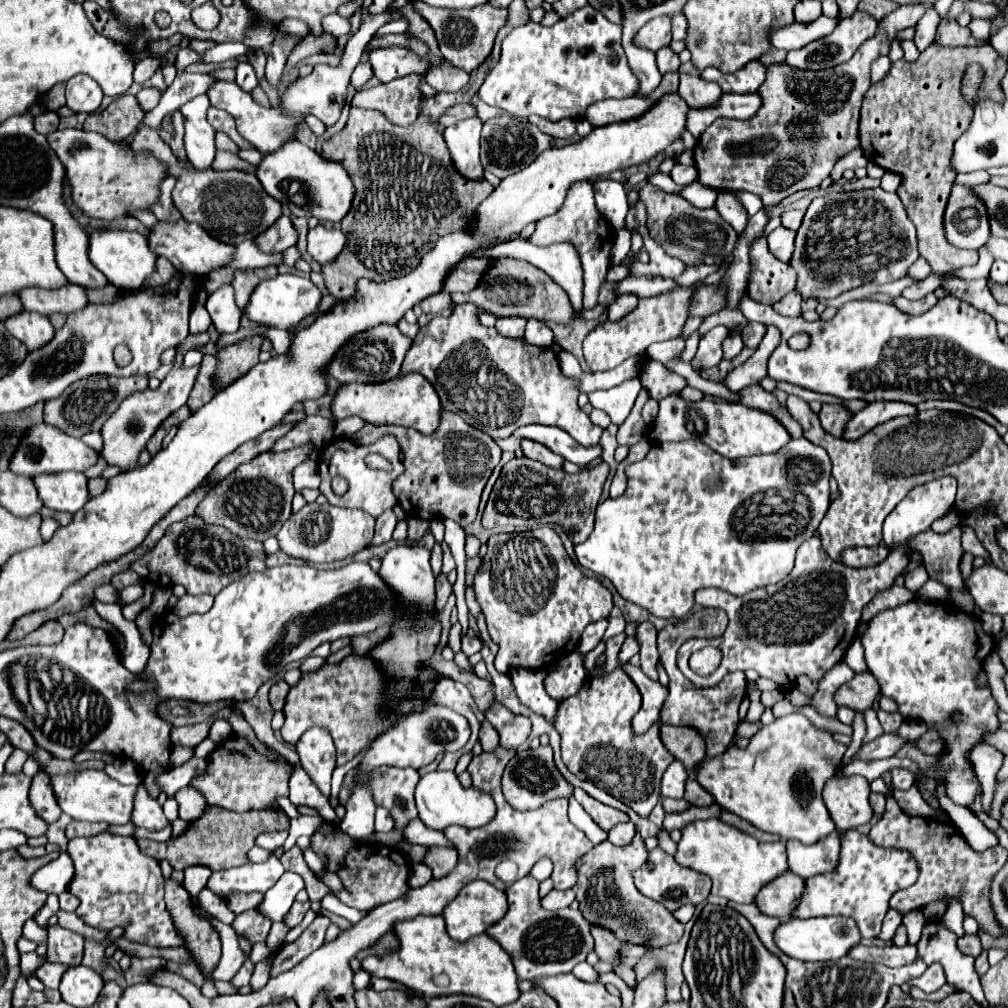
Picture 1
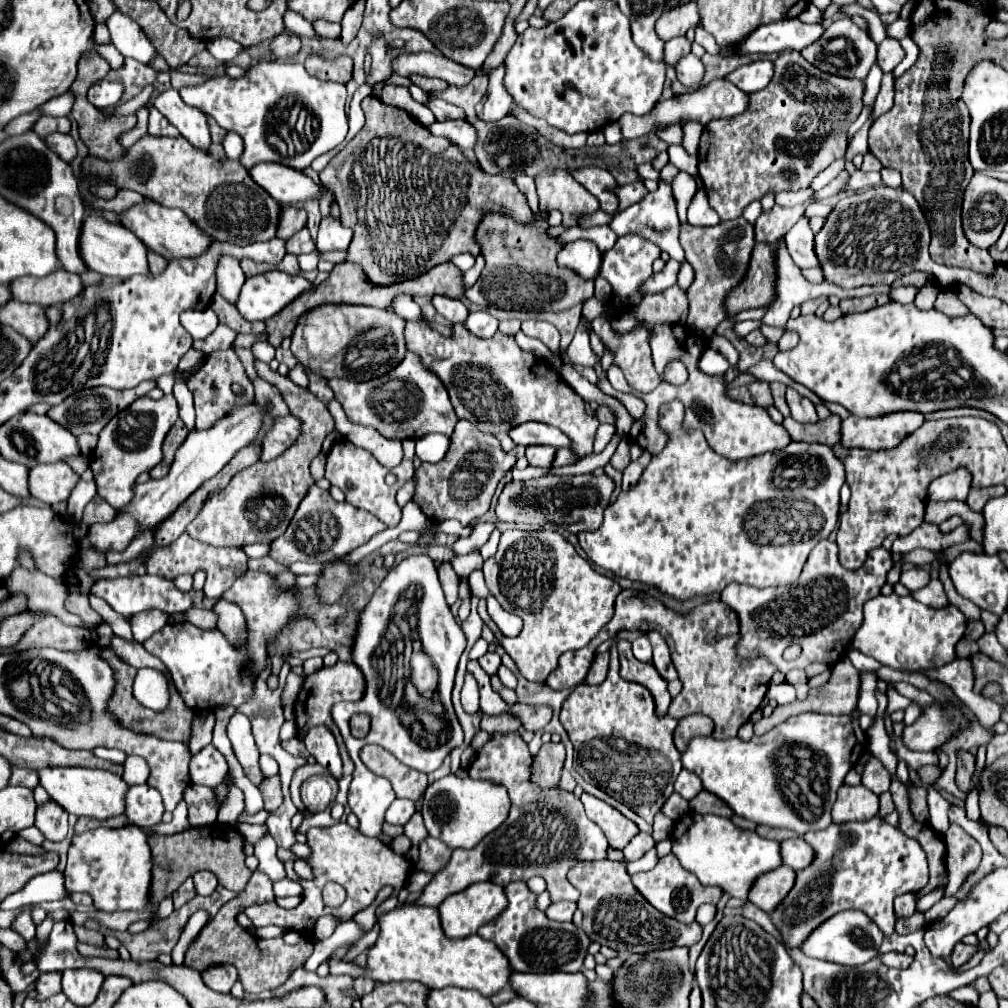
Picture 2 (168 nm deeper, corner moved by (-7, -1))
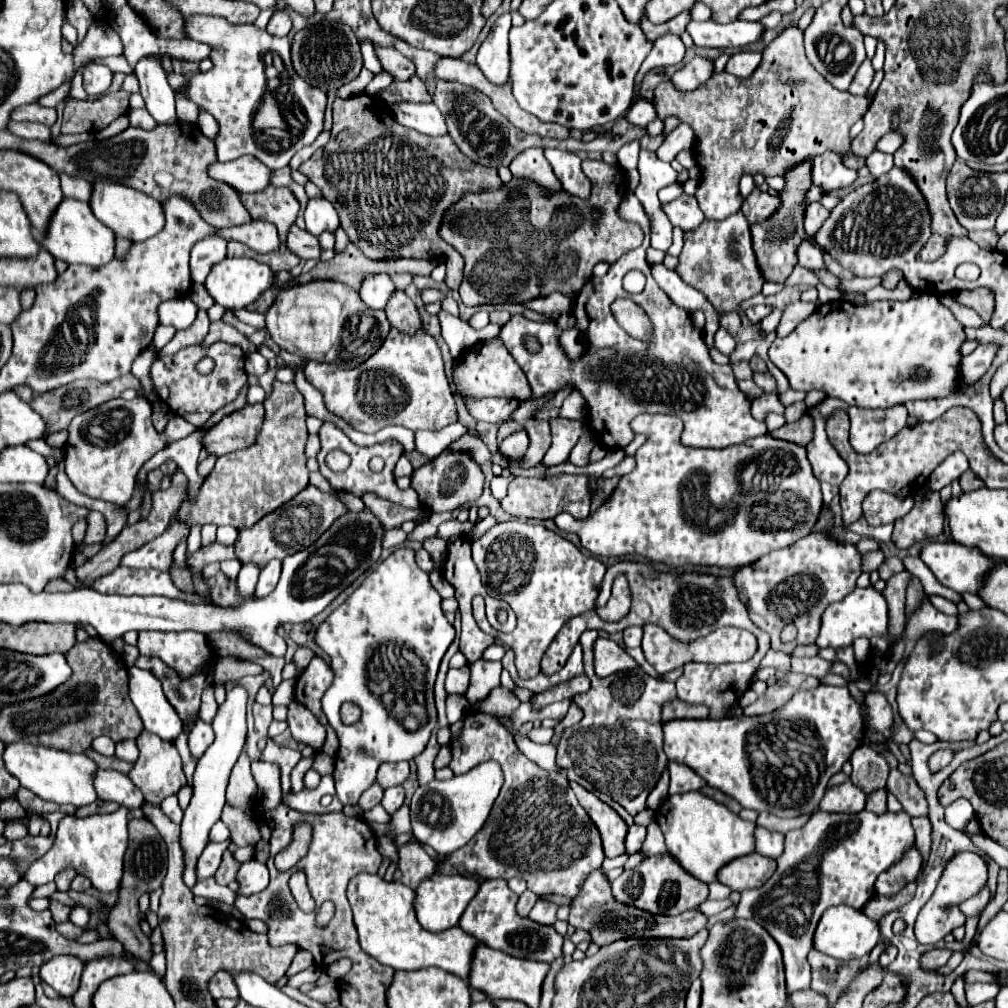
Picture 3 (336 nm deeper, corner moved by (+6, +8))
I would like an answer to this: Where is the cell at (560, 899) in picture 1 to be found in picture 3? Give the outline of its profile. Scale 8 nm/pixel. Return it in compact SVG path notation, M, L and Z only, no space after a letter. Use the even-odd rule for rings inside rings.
M537 900L537 904L533 906L533 910L529 914L529 920L537 922L537 924L543 924L543 926L553 926L555 920L557 920L555 912L557 912L557 904Z

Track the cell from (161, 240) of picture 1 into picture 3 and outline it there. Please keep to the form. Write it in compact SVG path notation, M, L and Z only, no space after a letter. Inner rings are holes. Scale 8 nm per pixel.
M95 182L93 184L93 194L89 200L89 206L93 204L93 214L107 226L113 230L115 236L127 238L131 242L143 242L151 236L155 236L157 232L163 230L165 226L165 218L163 218L163 208L157 200L153 200L151 196L123 186L123 184L109 184L109 182Z

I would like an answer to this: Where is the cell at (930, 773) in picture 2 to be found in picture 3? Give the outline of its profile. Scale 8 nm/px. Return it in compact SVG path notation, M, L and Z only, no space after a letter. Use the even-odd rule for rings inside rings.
M939 750L939 752L935 752L935 754L929 758L929 768L931 768L931 770L941 770L941 768L945 768L945 766L953 760L953 756L955 756L953 750Z

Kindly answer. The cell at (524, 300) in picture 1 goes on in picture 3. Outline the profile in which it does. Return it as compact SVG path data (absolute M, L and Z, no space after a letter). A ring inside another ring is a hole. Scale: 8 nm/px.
M583 160L583 172L591 182L591 196L587 200L579 200L567 192L551 192L533 180L513 178L497 190L467 192L467 196L461 196L445 210L439 236L443 236L443 240L451 244L465 260L465 278L459 288L465 306L521 304L551 292L561 292L575 298L583 284L591 278L595 264L613 264L625 252L643 242L643 230L639 224L631 224L617 214L627 188L623 170L603 160ZM593 212L599 212L597 220L593 218Z

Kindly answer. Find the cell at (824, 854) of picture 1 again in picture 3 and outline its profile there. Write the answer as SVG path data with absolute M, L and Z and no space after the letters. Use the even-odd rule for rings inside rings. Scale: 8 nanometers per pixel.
M755 828L755 850L767 858L777 858L783 852L783 834L769 832L765 828Z

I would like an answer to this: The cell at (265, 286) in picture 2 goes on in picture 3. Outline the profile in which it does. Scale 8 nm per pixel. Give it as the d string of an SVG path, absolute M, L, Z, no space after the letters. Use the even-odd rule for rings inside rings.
M225 258L211 268L205 288L217 304L245 308L273 286L273 276L269 266L253 258Z

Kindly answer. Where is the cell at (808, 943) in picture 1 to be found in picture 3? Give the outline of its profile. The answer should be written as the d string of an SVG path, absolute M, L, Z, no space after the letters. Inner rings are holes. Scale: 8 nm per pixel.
M833 906L827 908L825 914L819 920L817 932L815 932L815 948L827 956L839 958L839 960L855 960L867 956L881 940L879 924L871 918L867 918L861 910L849 908L849 906Z

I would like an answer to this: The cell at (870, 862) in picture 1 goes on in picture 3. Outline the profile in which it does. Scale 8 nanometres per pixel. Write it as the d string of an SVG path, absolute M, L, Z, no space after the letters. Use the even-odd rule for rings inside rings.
M863 810L863 812L859 812L859 814L827 814L827 812L815 812L813 816L811 816L811 820L803 826L803 828L799 828L799 830L791 830L791 832L787 832L785 834L785 850L783 850L783 854L777 858L777 868L775 868L775 872L773 872L773 876L761 886L761 888L753 888L753 890L747 890L747 892L741 892L741 900L739 900L739 904L737 904L737 910L735 910L735 918L751 918L751 920L755 920L757 924L761 924L775 940L777 940L777 944L781 946L781 952L783 952L783 962L785 962L785 976L787 976L787 994L793 994L793 992L797 992L797 990L807 990L809 988L809 984L811 984L811 966L809 966L809 962L807 962L807 954L811 952L811 948L813 948L813 934L815 934L815 928L817 928L817 924L819 924L819 918L821 918L821 914L827 910L827 908L831 908L831 906L839 906L839 904L845 904L845 906L853 906L853 908L857 908L857 910L861 910L871 898L873 898L873 894L875 894L875 880L877 880L877 876L881 874L881 872L885 872L889 866L893 866L897 860L901 860L901 856L905 854L905 850L911 846L915 842L915 834L913 834L913 826L911 826L911 816L907 814L907 812L885 812L885 814L881 814L881 816L877 816L877 814L873 814L873 812L867 812L867 810ZM839 828L845 828L845 832L843 832L843 836L839 834ZM813 858L817 858L815 862L813 862ZM803 862L813 862L813 868L815 868L815 880L817 880L817 884L813 884L811 880L807 880L805 882L805 878L803 880L797 880L795 878L795 872L793 870L797 870L797 866L801 866ZM789 882L801 882L801 886L795 886L795 890L791 888L789 890ZM813 884L813 886L811 886Z

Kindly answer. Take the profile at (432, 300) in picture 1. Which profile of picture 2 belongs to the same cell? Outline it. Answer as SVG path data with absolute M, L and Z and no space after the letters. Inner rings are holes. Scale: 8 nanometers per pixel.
M434 295L432 297L432 305L450 323L460 323L460 321L466 321L466 317L468 317L468 309L466 309L466 305L460 299L450 299L450 297L444 295Z

